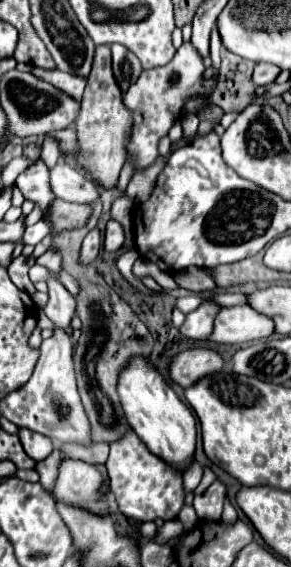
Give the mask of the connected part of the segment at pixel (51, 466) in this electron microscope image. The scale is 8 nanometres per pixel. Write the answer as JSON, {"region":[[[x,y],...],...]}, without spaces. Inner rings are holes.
{"region":[[[55,450],[51,456],[47,456],[45,460],[39,460],[35,470],[39,472],[41,476],[41,484],[47,488],[47,490],[53,490],[53,484],[55,484],[55,476],[57,476],[57,466],[61,462],[63,454],[59,450]]]}

